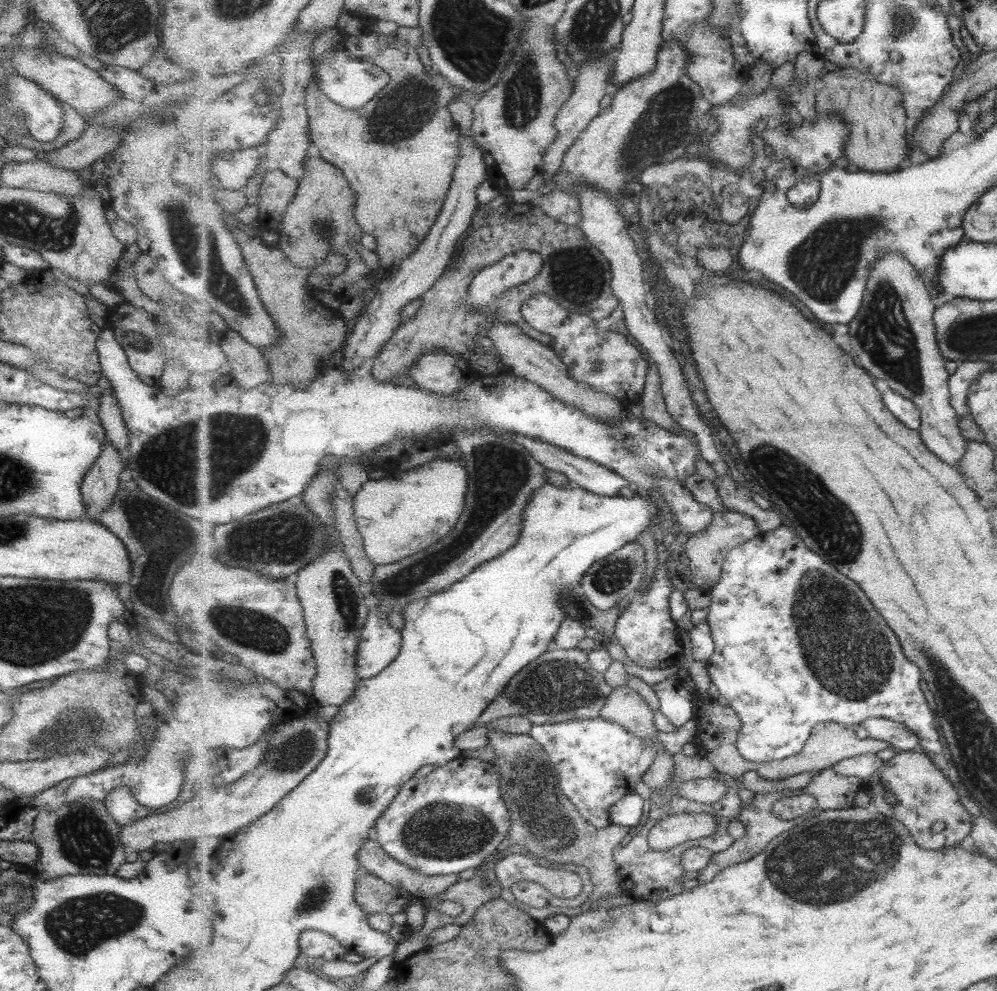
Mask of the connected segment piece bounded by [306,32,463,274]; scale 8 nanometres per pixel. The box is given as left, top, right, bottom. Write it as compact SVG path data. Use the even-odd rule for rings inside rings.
M395 32L389 35L360 33L341 39L338 44L335 49L349 51L354 57L372 61L384 68L391 80L365 106L347 110L319 89L319 77L314 72L306 91L312 142L323 159L334 165L345 166L343 172L359 196L354 212L356 220L365 233L376 239L375 251L379 262L391 274L420 247L429 232L429 228L421 226L434 225L425 218L437 218L437 208L443 206L443 200L447 199L454 182L462 134L453 124L449 105L457 95L463 95L463 91L453 86L442 73L427 72L419 60L417 49ZM359 162L363 170L359 170ZM425 200L425 208L419 208L419 202Z

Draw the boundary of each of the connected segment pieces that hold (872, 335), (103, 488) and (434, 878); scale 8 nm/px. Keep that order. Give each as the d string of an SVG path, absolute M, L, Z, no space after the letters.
M900 252L885 253L875 264L870 279L867 281L867 290L859 314L853 322L848 324L850 344L859 364L864 365L871 376L882 379L899 394L912 400L921 411L922 425L918 428L921 438L941 460L945 460L953 468L960 469L961 459L968 451L968 442L961 436L956 408L952 405L952 396L949 388L949 372L945 370L945 361L937 340L937 329L934 323L934 312L937 306L931 301L933 294L929 292L921 273L904 258Z
M105 438L99 456L89 467L79 485L83 519L97 521L98 516L111 504L119 489L117 478L124 468L123 456L119 456Z
M367 840L358 852L358 861L364 872L386 880L393 886L407 889L413 895L425 900L440 895L460 880L458 875L421 874L410 866L395 860L379 841Z

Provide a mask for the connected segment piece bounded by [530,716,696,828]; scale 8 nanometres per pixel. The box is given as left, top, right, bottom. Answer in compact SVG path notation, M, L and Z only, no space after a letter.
M599 716L594 719L573 719L561 721L560 723L534 725L530 735L535 737L541 746L548 752L553 764L556 764L560 772L560 787L565 796L572 800L573 804L580 810L580 813L591 823L599 828L607 828L612 825L608 810L619 802L624 796L634 793L633 786L642 780L645 771L652 766L655 757L658 755L658 744L663 743L671 756L682 752L687 742L693 741L696 734L696 722L689 720L687 724L676 727L676 731L658 731L656 740L643 740L636 734L629 732L627 728L615 722L609 722Z

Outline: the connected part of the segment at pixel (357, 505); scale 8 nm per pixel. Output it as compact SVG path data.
M451 457L424 463L399 478L365 481L354 496L354 511L371 562L376 566L394 564L443 540L463 514L467 480L462 460Z

